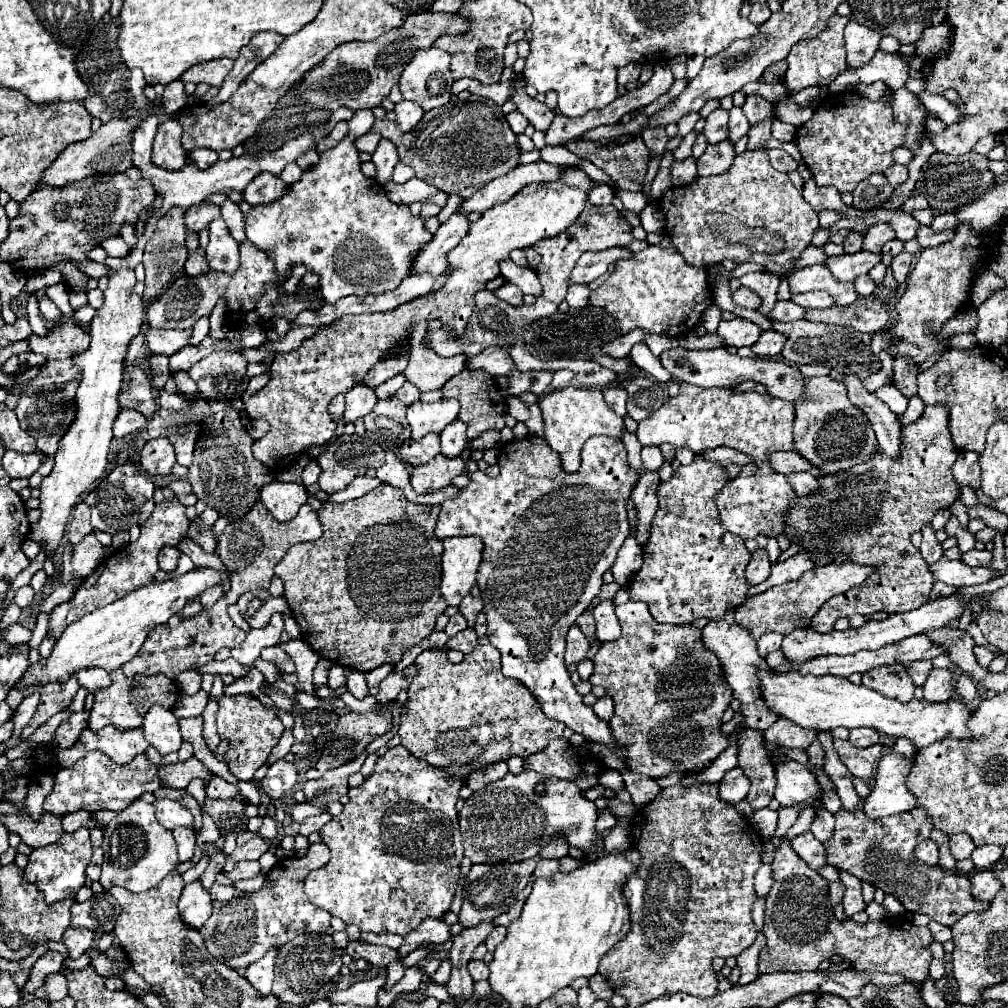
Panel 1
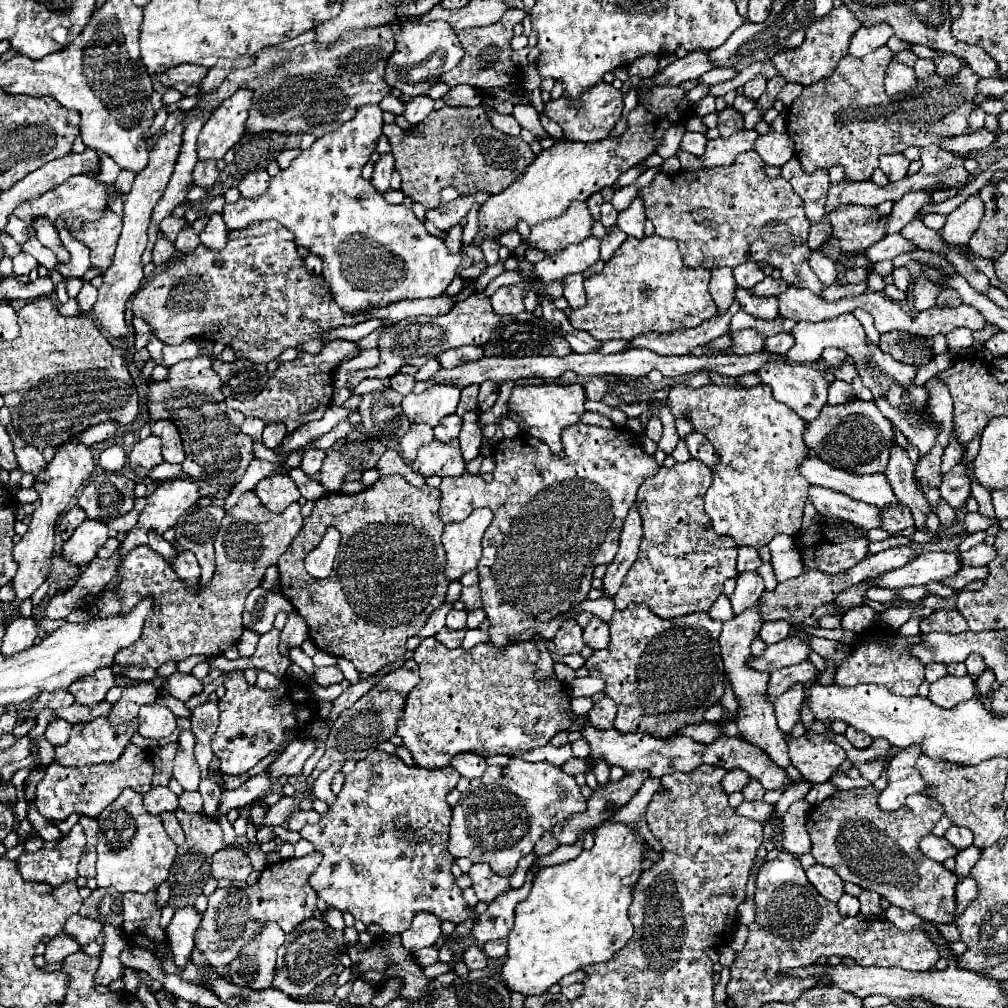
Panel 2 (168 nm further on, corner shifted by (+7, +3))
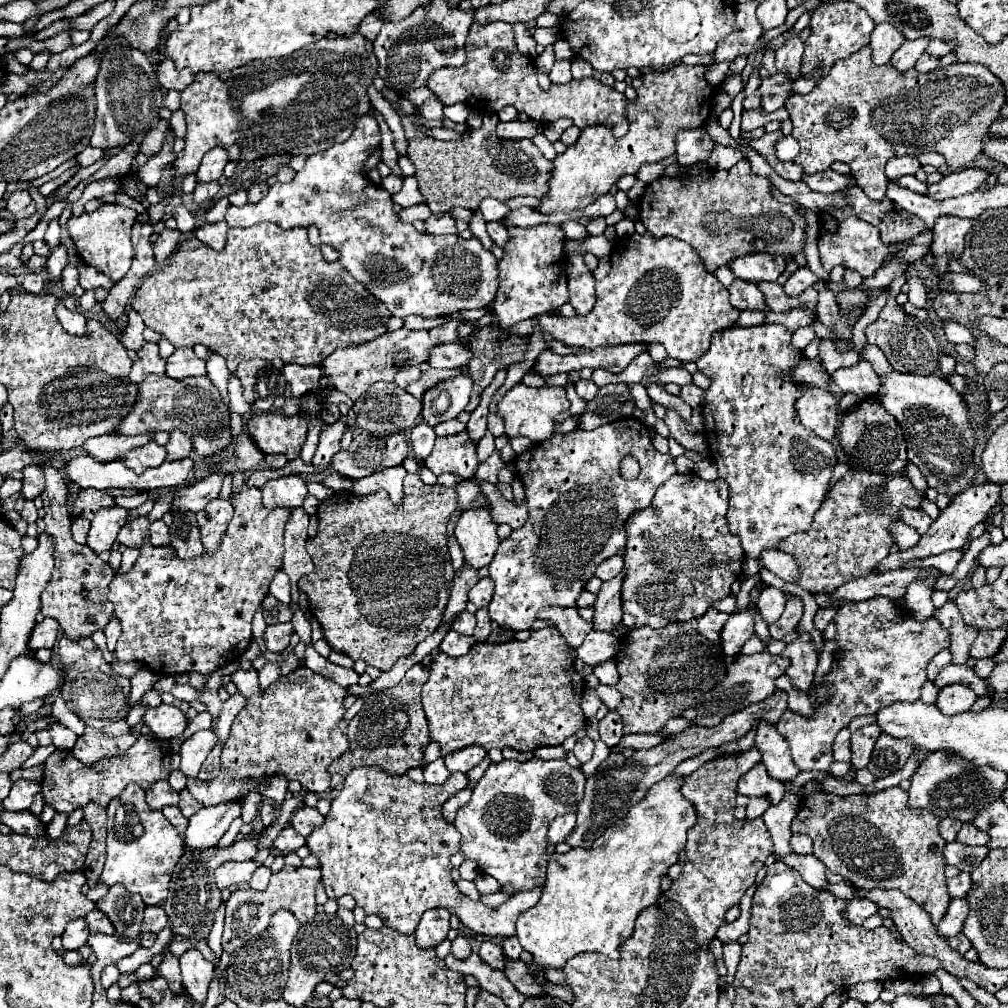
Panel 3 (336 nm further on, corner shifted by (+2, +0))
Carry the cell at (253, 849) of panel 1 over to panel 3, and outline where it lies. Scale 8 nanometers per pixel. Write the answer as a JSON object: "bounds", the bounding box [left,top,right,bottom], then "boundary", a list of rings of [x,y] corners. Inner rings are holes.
{"bounds":[273,826,306,853],"boundary":[[[286,826],[274,840],[273,846],[284,853],[294,852],[300,846],[306,846],[306,838],[300,836],[298,832],[294,832],[292,826]]]}

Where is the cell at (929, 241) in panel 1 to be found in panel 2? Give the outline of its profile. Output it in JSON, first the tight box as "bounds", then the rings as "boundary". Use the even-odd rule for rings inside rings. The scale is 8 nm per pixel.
{"bounds":[939,193,985,245],"boundary":[[[973,193],[971,197],[967,197],[965,203],[961,203],[953,213],[947,215],[945,227],[939,229],[941,237],[945,237],[949,245],[965,245],[981,223],[983,211],[985,209],[979,193]]]}

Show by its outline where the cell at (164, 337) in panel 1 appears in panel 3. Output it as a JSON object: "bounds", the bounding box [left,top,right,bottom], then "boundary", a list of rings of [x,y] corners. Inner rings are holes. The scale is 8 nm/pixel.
{"bounds":[118,310,144,352],"boundary":[[[130,310],[130,312],[128,312],[128,326],[120,332],[118,340],[122,342],[122,346],[124,346],[126,350],[134,350],[134,352],[138,352],[138,350],[142,348],[142,344],[144,344],[142,330],[144,330],[144,322],[142,322],[142,318],[138,316],[138,312]]]}

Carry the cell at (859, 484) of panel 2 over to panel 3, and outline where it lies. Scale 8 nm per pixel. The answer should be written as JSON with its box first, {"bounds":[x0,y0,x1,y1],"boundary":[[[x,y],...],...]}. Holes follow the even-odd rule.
{"bounds":[900,508,932,536],"boundary":[[[902,508],[902,510],[900,510],[900,516],[902,516],[902,520],[904,520],[908,526],[916,528],[916,530],[920,532],[920,536],[924,536],[924,534],[928,532],[930,524],[932,524],[932,518],[930,518],[924,510],[910,510],[910,508]]]}

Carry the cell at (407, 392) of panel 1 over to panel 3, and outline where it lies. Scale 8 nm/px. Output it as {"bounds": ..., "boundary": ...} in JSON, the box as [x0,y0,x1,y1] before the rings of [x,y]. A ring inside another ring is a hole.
{"bounds":[394,366,420,388],"boundary":[[[414,366],[414,368],[402,368],[402,370],[398,372],[398,376],[396,376],[394,382],[396,382],[400,388],[406,388],[410,382],[418,380],[418,376],[420,376],[420,368],[418,368],[418,366]]]}

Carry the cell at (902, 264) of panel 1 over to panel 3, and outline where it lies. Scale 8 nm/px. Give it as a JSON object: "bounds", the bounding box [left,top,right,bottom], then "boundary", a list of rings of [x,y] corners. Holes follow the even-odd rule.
{"bounds":[908,278,926,308],"boundary":[[[910,278],[908,286],[910,286],[910,292],[908,292],[910,304],[914,304],[916,308],[924,308],[924,304],[926,304],[926,288],[924,288],[922,280],[920,278]]]}

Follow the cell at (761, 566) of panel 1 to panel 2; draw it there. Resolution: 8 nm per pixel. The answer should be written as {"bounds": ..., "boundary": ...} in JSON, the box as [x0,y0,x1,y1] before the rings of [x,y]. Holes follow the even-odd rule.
{"bounds":[729,571,765,615],"boundary":[[[757,571],[739,573],[737,575],[737,587],[735,587],[733,595],[729,597],[735,615],[739,615],[745,609],[753,607],[763,591],[765,591],[765,585],[763,585],[763,579],[761,579],[761,575]]]}

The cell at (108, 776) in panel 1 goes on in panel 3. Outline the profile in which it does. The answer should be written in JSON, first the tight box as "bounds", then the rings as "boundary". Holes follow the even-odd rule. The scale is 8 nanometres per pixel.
{"bounds":[42,734,170,814],"boundary":[[[154,734],[140,736],[132,748],[122,756],[110,756],[110,760],[102,760],[102,764],[82,764],[72,750],[56,748],[44,762],[44,778],[42,778],[42,796],[56,810],[70,814],[76,808],[84,808],[90,802],[108,806],[112,798],[116,798],[130,782],[140,784],[142,788],[150,788],[154,780],[168,780],[170,776],[170,744],[166,740],[154,738]]]}

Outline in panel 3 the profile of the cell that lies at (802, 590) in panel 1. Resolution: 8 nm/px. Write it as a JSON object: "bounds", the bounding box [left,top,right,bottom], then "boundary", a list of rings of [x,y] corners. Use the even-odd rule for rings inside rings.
{"bounds":[876,482,1002,572],"boundary":[[[982,482],[982,484],[974,484],[974,488],[968,488],[966,492],[958,494],[950,506],[946,510],[940,512],[938,520],[932,522],[932,528],[922,536],[920,544],[916,548],[910,548],[910,550],[902,550],[902,552],[896,552],[896,554],[888,554],[882,564],[876,568],[876,572],[886,572],[886,570],[898,570],[902,568],[904,562],[912,560],[912,558],[924,558],[924,556],[930,556],[930,554],[940,554],[940,552],[946,552],[946,550],[956,550],[956,548],[964,548],[968,544],[968,534],[970,530],[984,522],[990,514],[990,510],[996,506],[998,498],[1000,498],[1000,488],[1002,484],[994,484],[994,482]]]}

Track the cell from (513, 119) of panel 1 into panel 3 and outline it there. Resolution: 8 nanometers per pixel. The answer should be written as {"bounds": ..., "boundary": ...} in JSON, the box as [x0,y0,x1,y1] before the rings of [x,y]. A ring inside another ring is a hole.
{"bounds":[496,122,540,140],"boundary":[[[498,122],[496,134],[502,140],[522,140],[522,138],[534,138],[540,132],[540,126],[536,122]]]}

